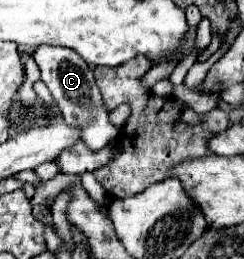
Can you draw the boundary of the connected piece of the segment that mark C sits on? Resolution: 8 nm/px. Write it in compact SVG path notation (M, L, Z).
M41 45L31 53L33 61L37 63L41 71L41 81L45 81L47 89L51 91L57 107L61 109L61 115L67 125L81 127L81 141L91 149L99 151L115 141L117 127L109 121L109 111L103 105L103 97L99 87L95 85L93 71L89 65L71 49L53 47L53 45Z

